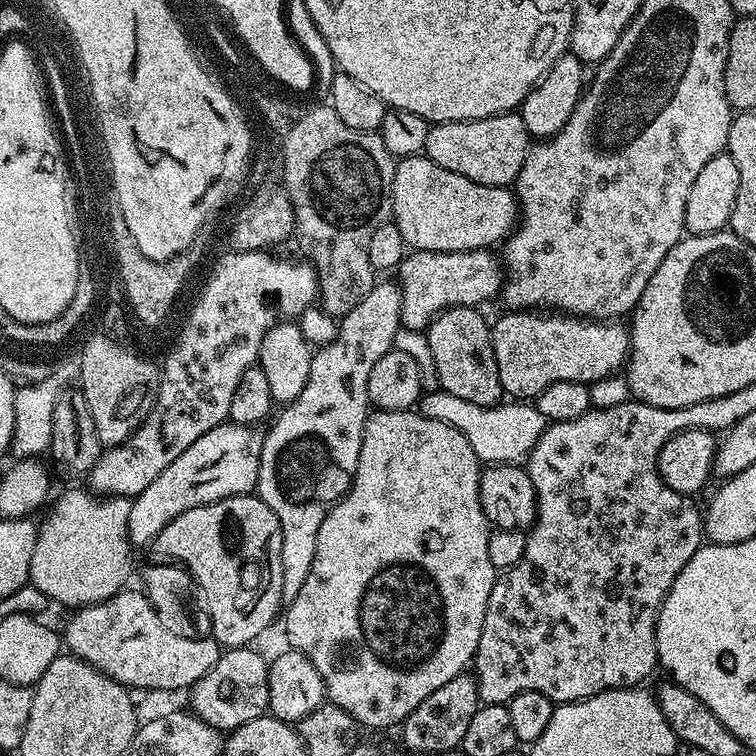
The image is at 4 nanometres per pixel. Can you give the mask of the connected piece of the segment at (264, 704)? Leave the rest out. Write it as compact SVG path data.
M245 646L243 648L230 648L221 651L218 662L204 675L197 684L193 684L190 689L192 695L191 711L202 722L206 722L221 734L233 732L238 726L246 722L254 722L254 718L265 715L268 712L268 699L270 698L270 686L268 685L269 661L264 660L260 652L255 652L255 647Z

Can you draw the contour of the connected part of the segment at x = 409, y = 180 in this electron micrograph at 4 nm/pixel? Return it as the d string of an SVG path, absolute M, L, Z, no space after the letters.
M405 156L396 160L392 183L392 220L402 230L402 238L409 249L417 252L473 252L479 248L491 249L512 235L518 223L518 205L515 195L508 188L482 186L454 174L454 170L442 170L438 162L429 156Z

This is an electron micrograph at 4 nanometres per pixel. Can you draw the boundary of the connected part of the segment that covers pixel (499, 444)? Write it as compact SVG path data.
M443 390L424 392L418 401L418 411L426 418L453 424L464 435L466 442L470 442L474 454L485 465L520 464L527 461L546 427L546 417L536 409L535 403L501 402L483 408Z

